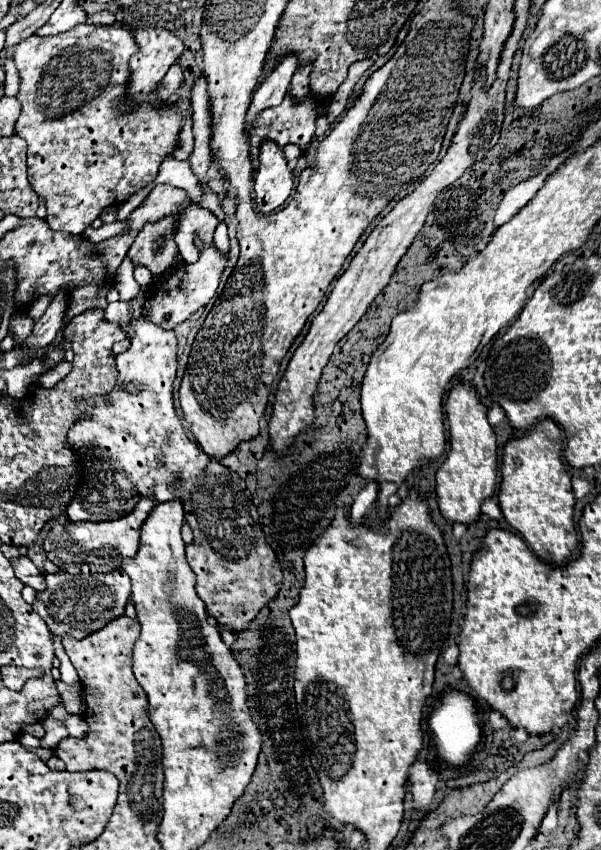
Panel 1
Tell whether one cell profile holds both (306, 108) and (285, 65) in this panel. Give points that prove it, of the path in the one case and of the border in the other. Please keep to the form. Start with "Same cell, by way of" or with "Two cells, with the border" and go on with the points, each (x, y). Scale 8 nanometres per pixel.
Two cells, with the border (249, 131), (252, 129), (252, 122), (256, 119), (257, 113), (272, 106), (279, 106), (289, 91)

